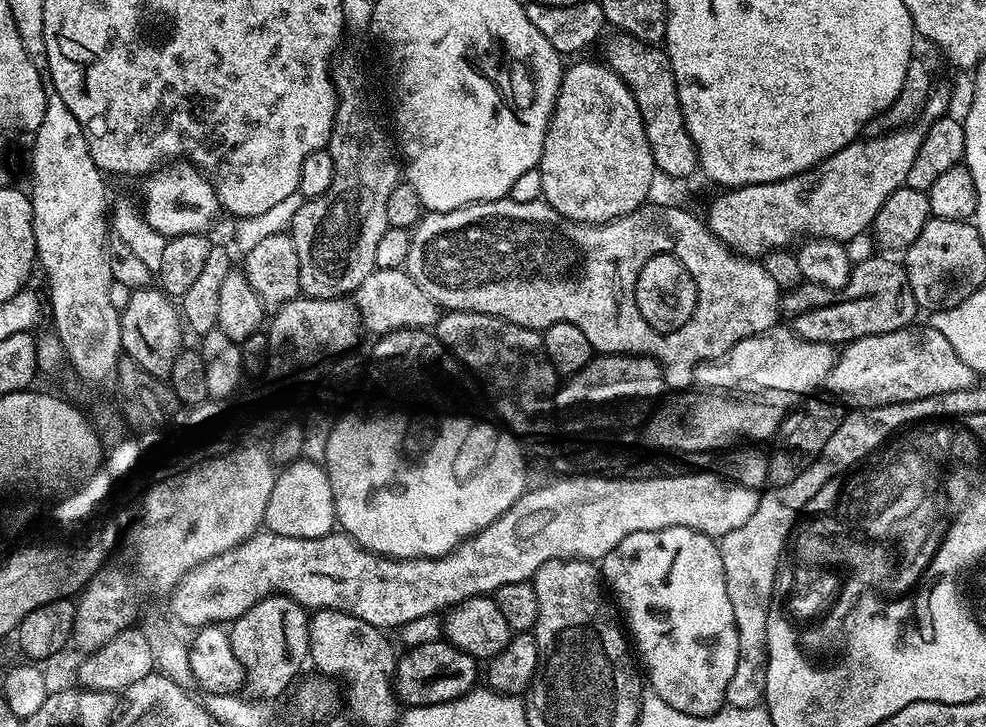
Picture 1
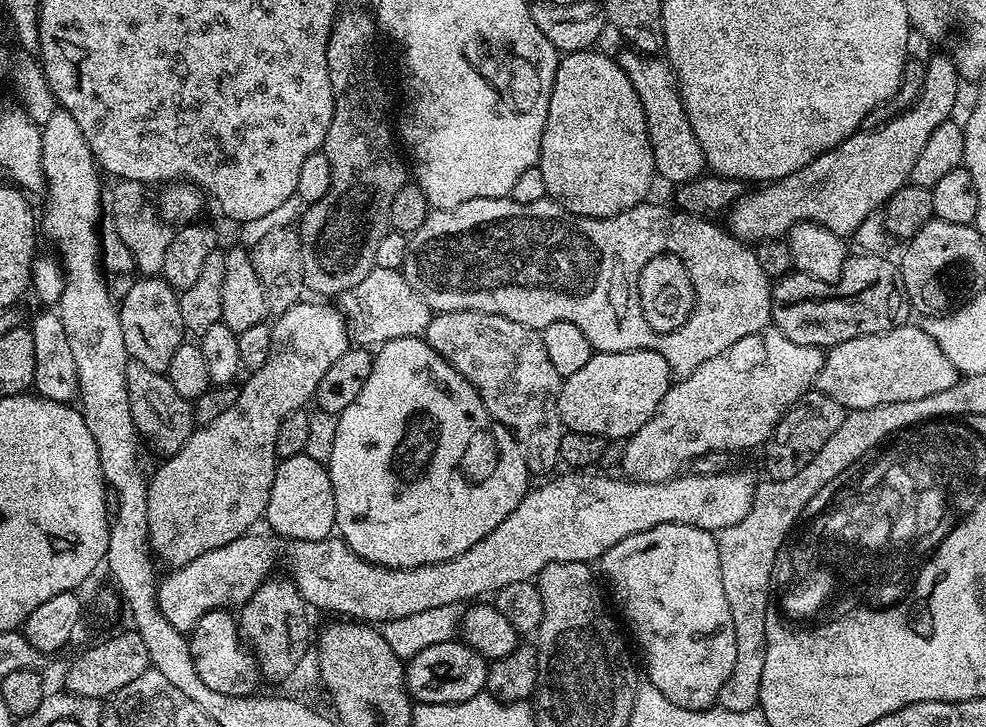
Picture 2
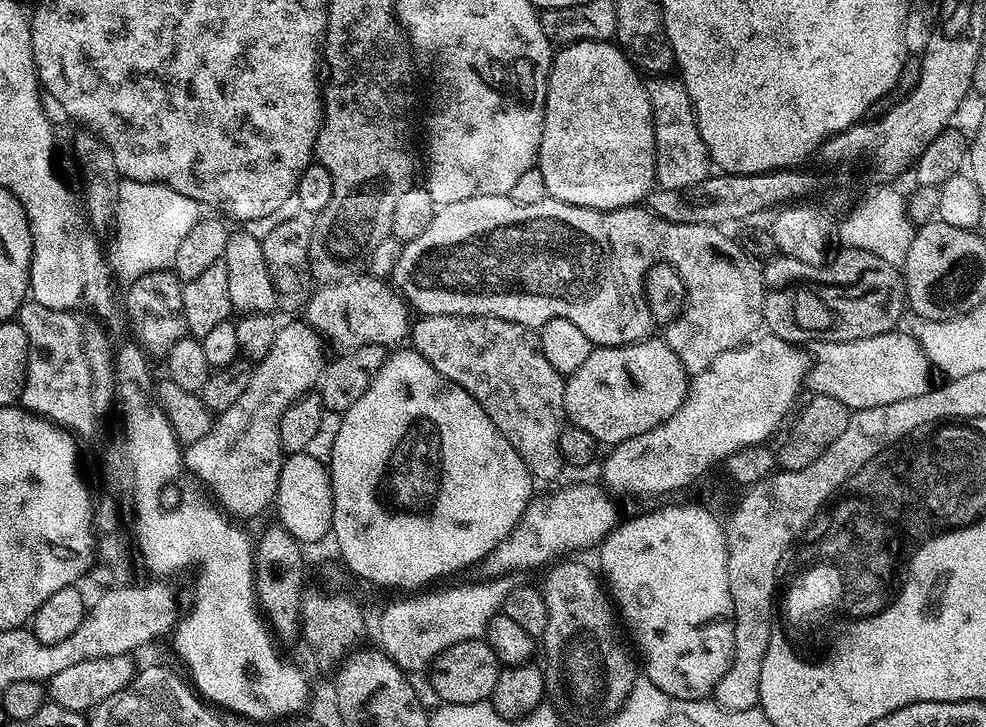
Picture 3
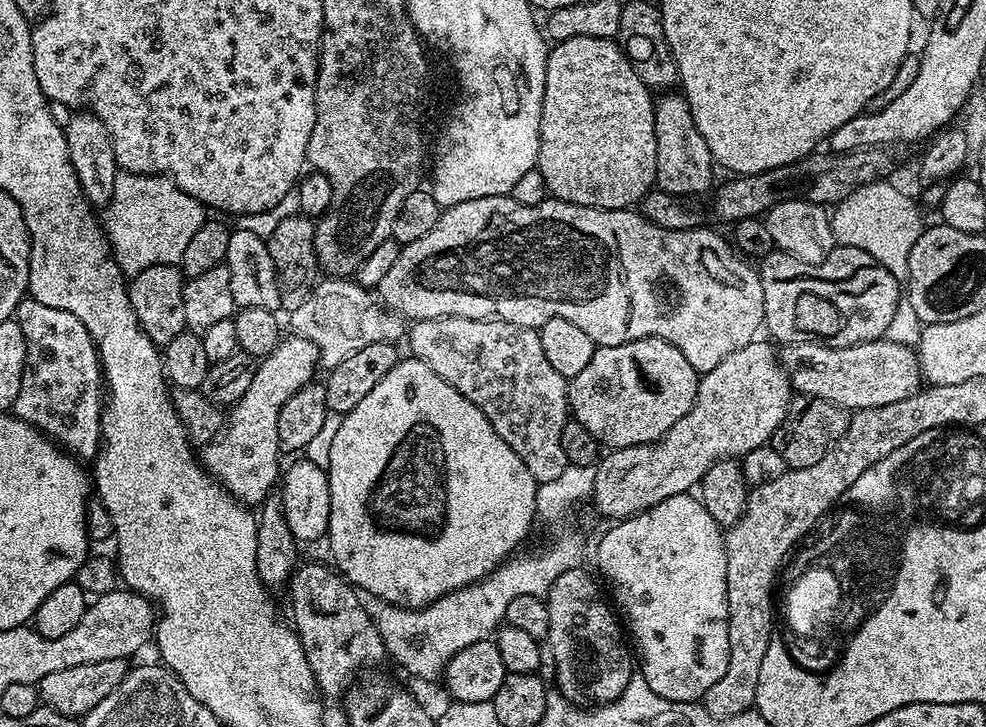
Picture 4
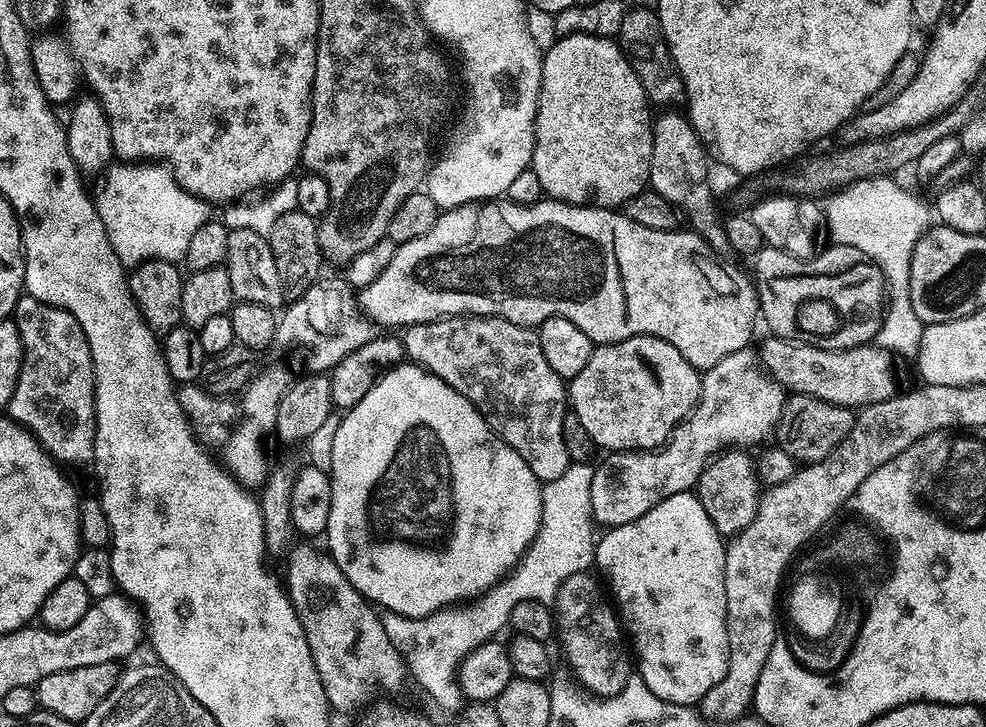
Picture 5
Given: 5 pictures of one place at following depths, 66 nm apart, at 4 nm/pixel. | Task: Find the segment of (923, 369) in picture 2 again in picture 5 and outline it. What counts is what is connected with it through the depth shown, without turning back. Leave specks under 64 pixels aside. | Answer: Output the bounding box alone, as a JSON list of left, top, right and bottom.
[758,335,897,409]

